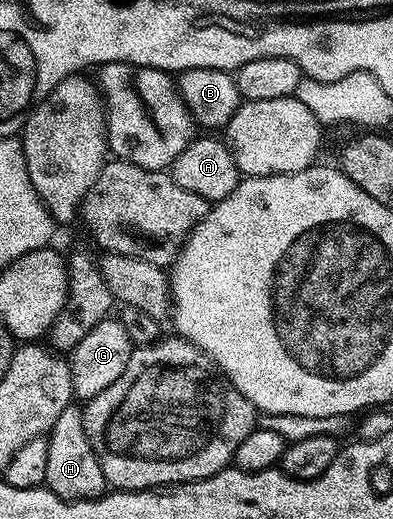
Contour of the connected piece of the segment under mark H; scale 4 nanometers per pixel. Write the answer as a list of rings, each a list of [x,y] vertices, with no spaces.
[[[75,404],[68,405],[66,411],[58,415],[58,423],[54,423],[51,433],[47,434],[48,454],[44,485],[64,501],[94,501],[105,496],[106,482],[99,456],[86,435],[83,412],[76,408]]]

